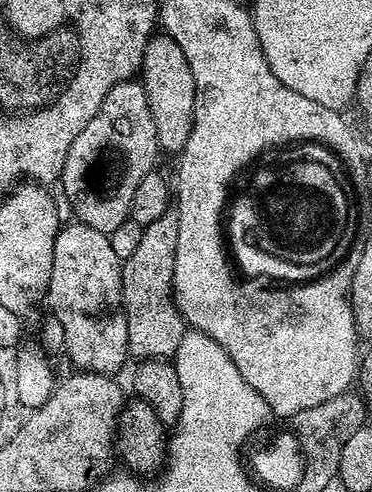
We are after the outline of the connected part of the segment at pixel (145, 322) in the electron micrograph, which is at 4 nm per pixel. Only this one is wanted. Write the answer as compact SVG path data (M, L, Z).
M176 210L164 211L143 228L139 246L121 264L121 303L127 317L127 345L134 360L169 359L176 355L187 324L173 296L175 277L175 241L179 237Z

